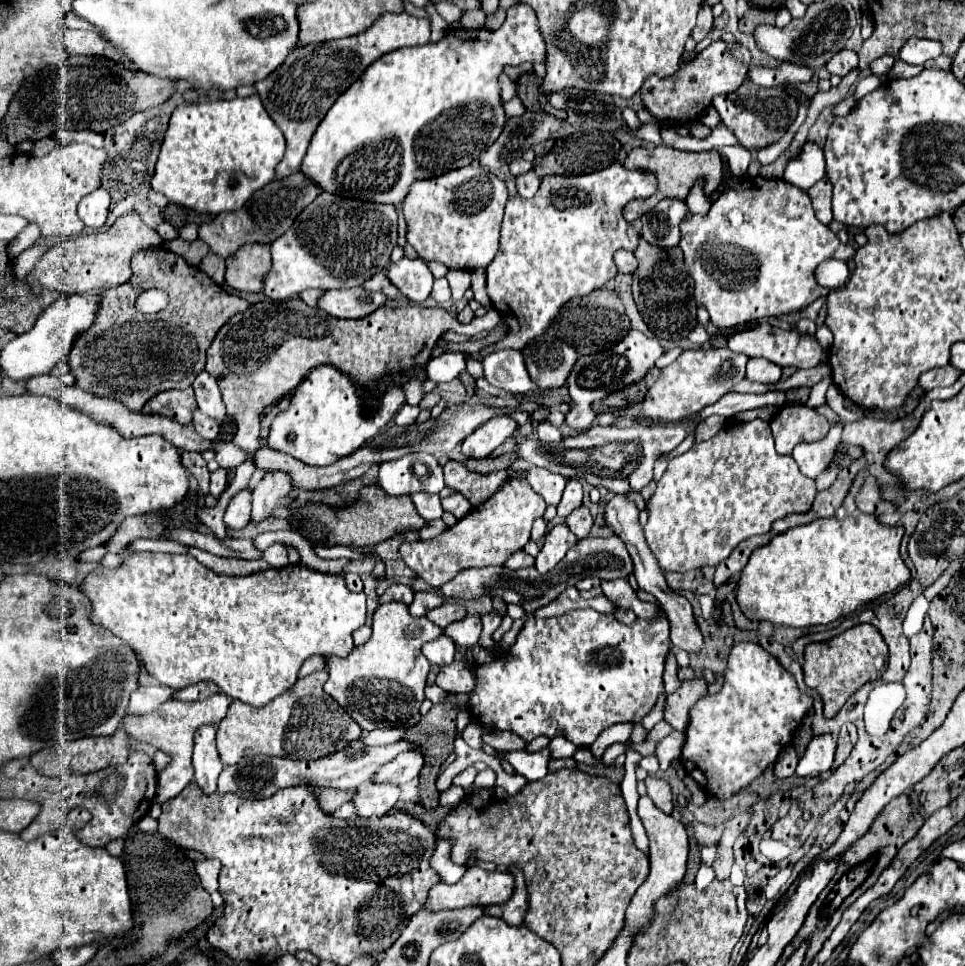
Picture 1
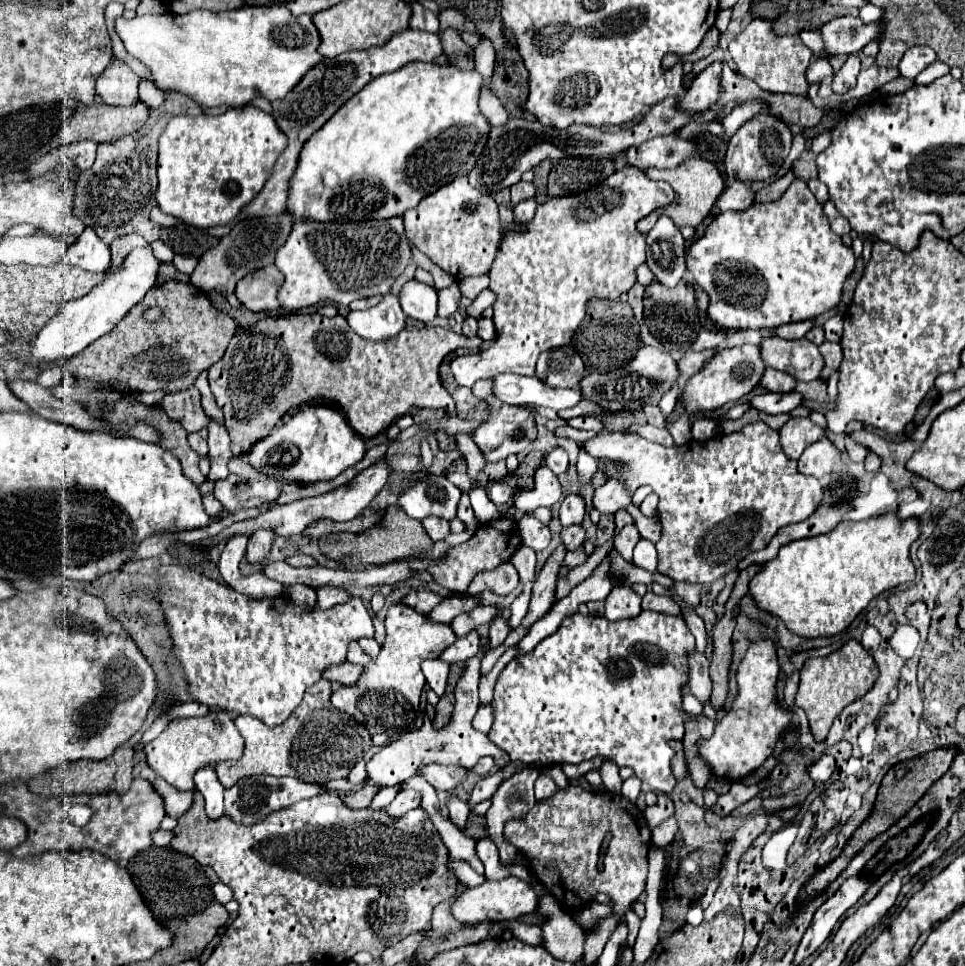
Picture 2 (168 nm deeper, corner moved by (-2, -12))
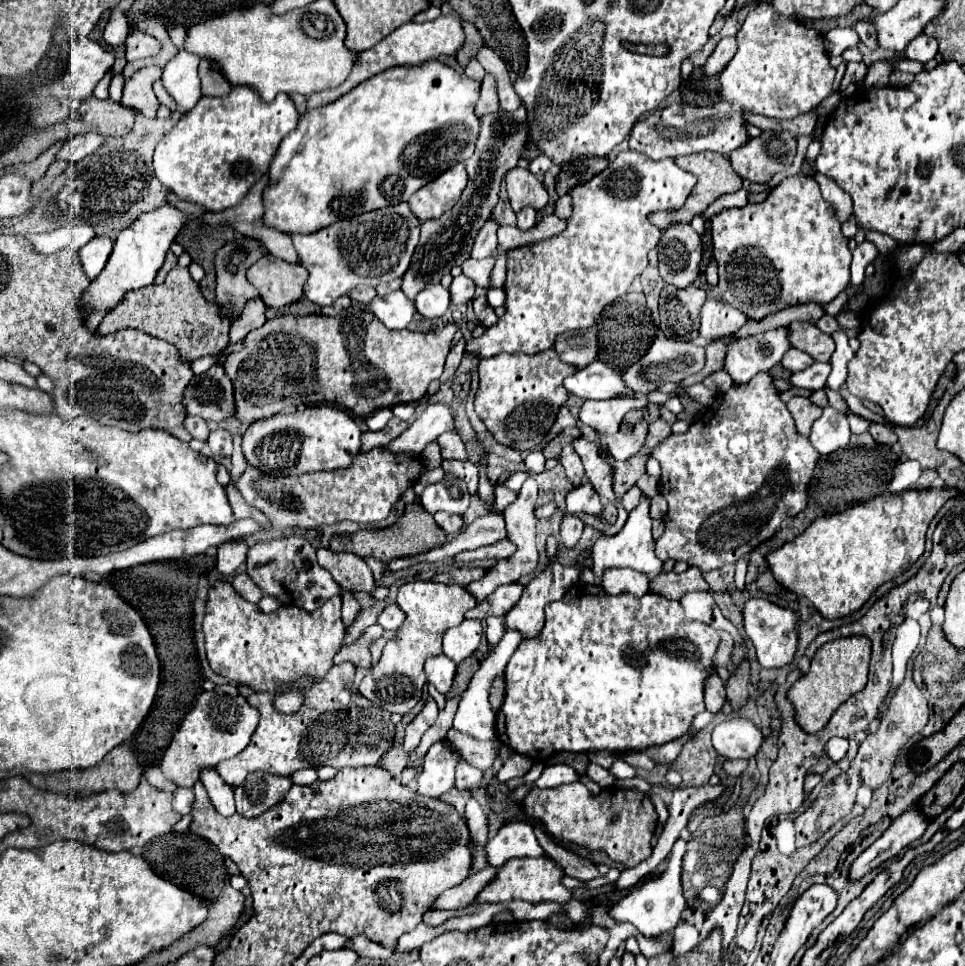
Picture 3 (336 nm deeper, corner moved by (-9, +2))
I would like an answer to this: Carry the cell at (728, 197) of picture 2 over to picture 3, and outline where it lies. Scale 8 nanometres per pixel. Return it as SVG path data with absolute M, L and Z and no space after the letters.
M742 188L740 192L732 192L732 194L720 196L708 210L704 210L702 218L704 218L704 220L710 220L716 212L722 212L722 210L726 210L726 208L740 208L740 206L746 206L746 204L748 204L746 194L748 194L748 190Z

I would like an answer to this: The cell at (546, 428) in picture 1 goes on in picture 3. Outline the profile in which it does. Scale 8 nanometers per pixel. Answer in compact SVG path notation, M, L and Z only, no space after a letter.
M564 446L562 454L560 454L560 462L564 466L568 482L572 482L574 488L578 488L582 484L582 478L584 478L584 468L582 468L580 456L574 452L572 446Z

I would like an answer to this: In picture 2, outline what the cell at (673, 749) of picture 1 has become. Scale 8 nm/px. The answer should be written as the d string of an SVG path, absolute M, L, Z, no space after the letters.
M645 610L635 618L629 620L617 620L617 622L609 622L603 616L583 616L583 614L575 614L563 620L561 628L547 636L545 640L541 640L535 650L531 654L521 654L519 658L511 660L507 664L507 668L499 674L497 686L495 686L495 698L491 702L493 706L493 726L489 730L489 738L503 748L511 760L521 760L529 766L549 766L549 764L579 764L583 760L591 760L595 756L605 756L609 760L613 760L617 766L629 766L633 768L635 776L641 778L645 784L649 784L655 792L663 792L663 794L671 794L673 786L675 786L675 776L671 770L671 760L675 758L675 750L671 750L667 746L669 738L683 738L683 712L681 712L681 688L687 682L687 652L695 648L695 638L689 632L685 620L681 616L673 616L673 614L661 614L661 612L653 612L653 610Z

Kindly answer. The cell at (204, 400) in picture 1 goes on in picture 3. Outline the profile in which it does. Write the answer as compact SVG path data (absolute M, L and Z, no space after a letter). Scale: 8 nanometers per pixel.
M216 430L208 438L208 446L214 456L230 456L232 454L232 436L228 430Z

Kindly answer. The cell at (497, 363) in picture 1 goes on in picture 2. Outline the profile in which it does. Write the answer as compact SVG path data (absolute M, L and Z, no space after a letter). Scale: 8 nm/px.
M497 374L493 378L493 394L511 406L529 406L529 408L571 408L579 400L583 400L579 388L571 390L559 390L549 388L535 376L523 376L523 374Z

